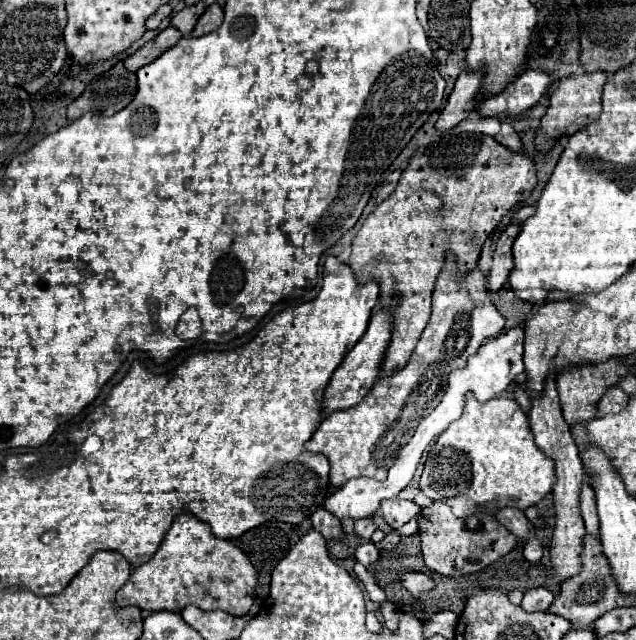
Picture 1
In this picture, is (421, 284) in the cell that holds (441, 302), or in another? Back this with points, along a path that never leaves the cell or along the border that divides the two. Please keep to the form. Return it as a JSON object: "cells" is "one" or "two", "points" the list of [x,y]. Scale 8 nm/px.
{"cells":"two","points":[[414,350],[430,320],[435,284],[449,254],[455,257],[457,278],[459,280],[464,280],[477,267]]}

